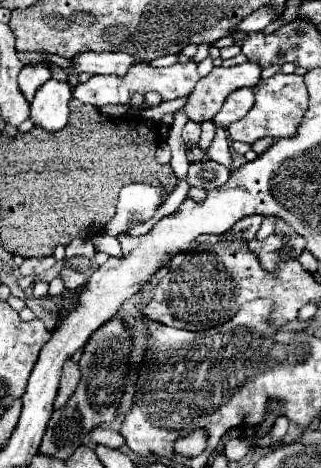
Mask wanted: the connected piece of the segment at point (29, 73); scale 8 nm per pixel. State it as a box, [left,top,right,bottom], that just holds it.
[20,65,52,101]

